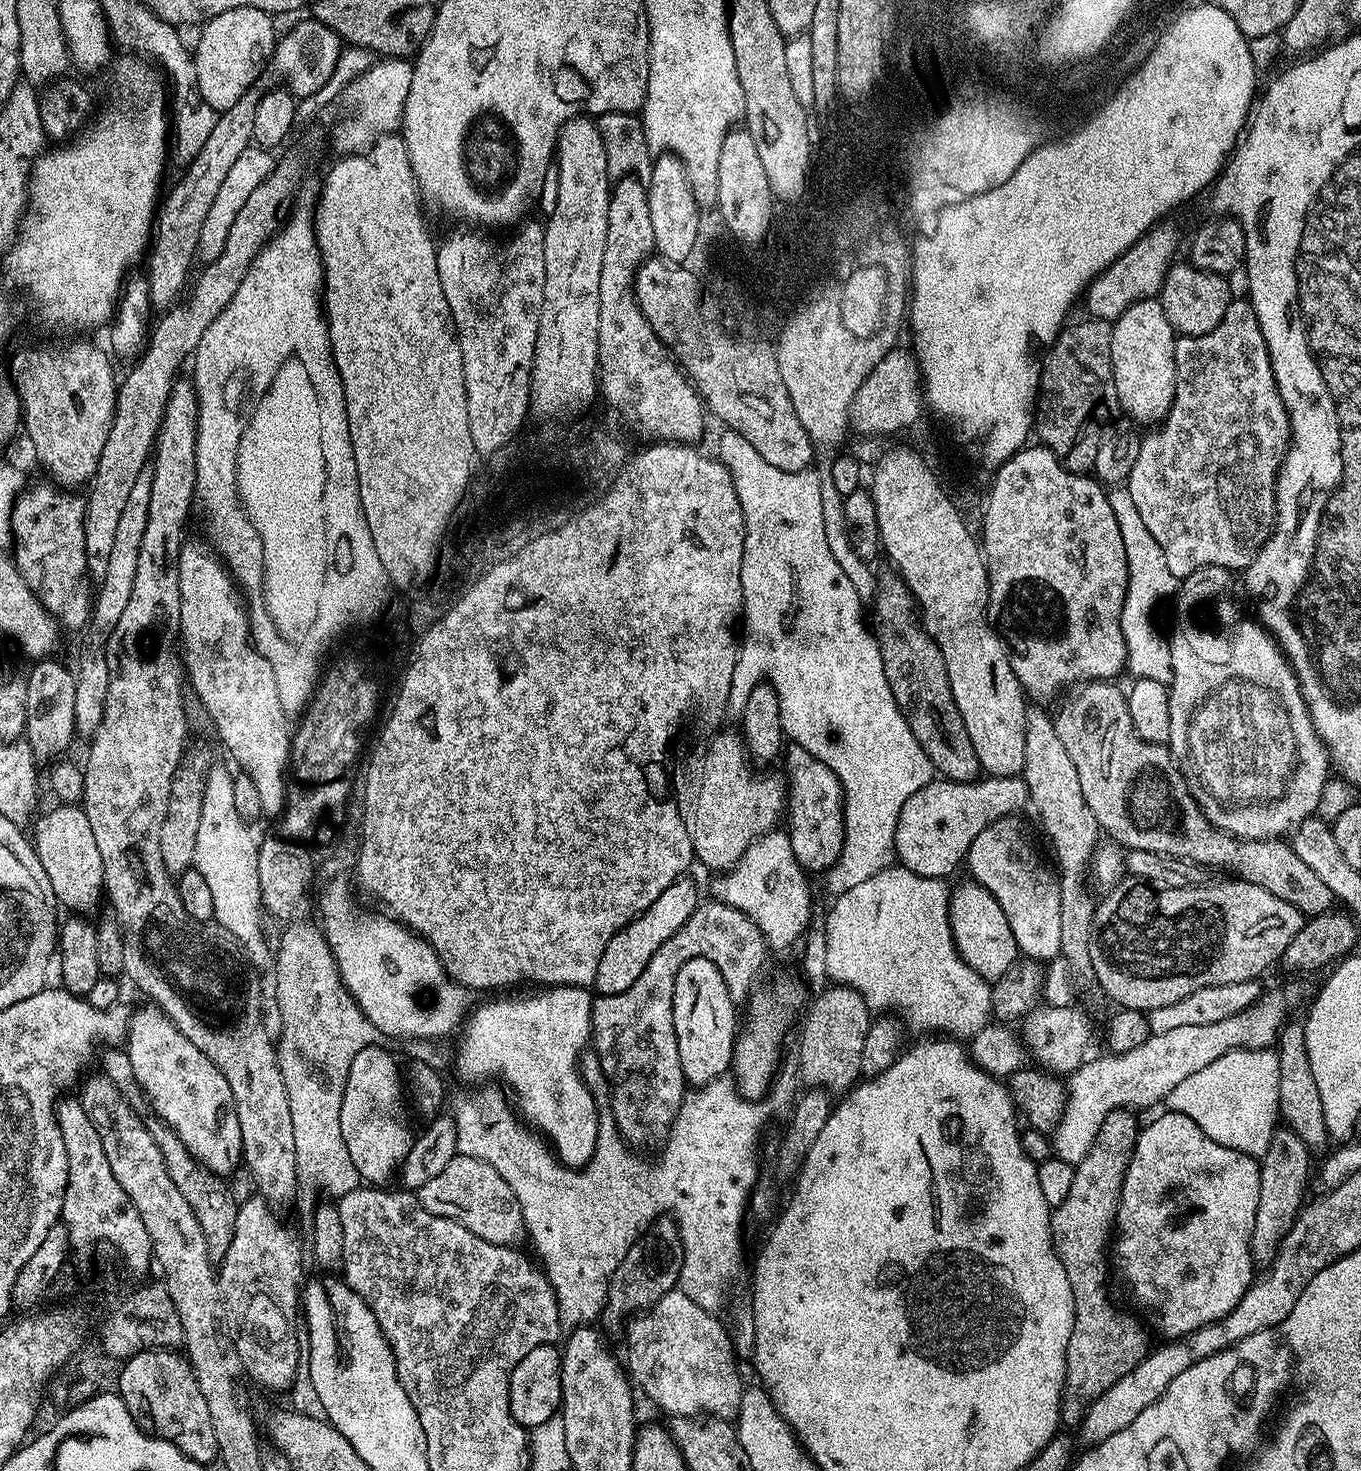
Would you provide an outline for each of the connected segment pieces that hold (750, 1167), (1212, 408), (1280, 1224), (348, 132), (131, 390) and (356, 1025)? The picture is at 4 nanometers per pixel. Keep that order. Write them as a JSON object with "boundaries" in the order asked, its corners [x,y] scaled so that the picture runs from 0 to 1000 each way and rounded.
{"boundaries":[[[[582,723],[572,727],[561,749],[547,747],[541,740],[539,732],[535,730],[529,731],[522,737],[514,738],[503,744],[499,756],[491,768],[491,774],[484,781],[485,787],[480,791],[472,789],[470,787],[472,785],[462,780],[453,767],[452,760],[447,755],[441,757],[439,776],[436,785],[425,795],[412,791],[403,776],[396,772],[385,772],[386,765],[378,758],[359,757],[356,761],[352,761],[349,757],[345,757],[343,760],[339,760],[337,762],[335,782],[342,787],[351,787],[363,793],[363,795],[366,795],[366,798],[369,798],[369,801],[372,802],[372,806],[375,806],[385,829],[387,842],[389,846],[391,843],[394,848],[393,853],[409,880],[412,906],[417,907],[422,903],[434,901],[442,894],[446,882],[447,872],[449,872],[451,863],[453,863],[464,846],[476,837],[482,829],[490,825],[497,831],[503,850],[498,878],[504,880],[504,882],[513,885],[513,888],[521,891],[526,891],[532,885],[536,888],[535,895],[538,897],[536,903],[539,906],[537,910],[541,927],[544,929],[553,929],[554,891],[552,886],[548,885],[547,876],[547,878],[544,876],[544,872],[546,870],[547,872],[548,870],[548,862],[546,862],[547,846],[544,844],[544,829],[546,828],[547,821],[548,824],[548,819],[556,807],[555,777],[558,775],[558,769],[561,768],[564,759],[575,755],[576,753],[577,755],[584,748],[586,744],[585,737],[586,738],[586,726]]],[[[914,203],[906,203],[905,207],[901,211],[898,219],[889,224],[889,227],[882,228],[867,228],[863,235],[863,249],[864,249],[864,267],[860,279],[856,281],[854,288],[849,292],[838,300],[836,314],[833,314],[833,320],[830,320],[830,325],[827,331],[830,339],[833,339],[833,344],[836,344],[836,349],[839,355],[848,363],[848,368],[854,371],[854,377],[857,377],[857,385],[860,385],[860,390],[869,393],[877,390],[883,385],[898,385],[903,387],[913,387],[918,386],[922,381],[926,372],[935,365],[935,360],[938,358],[938,349],[939,341],[938,339],[938,324],[943,317],[943,309],[949,300],[949,288],[946,286],[946,279],[940,270],[940,264],[936,257],[936,252],[933,246],[933,241],[930,235],[930,230],[926,224],[919,206]]],[[[945,765],[938,766],[933,779],[929,786],[925,787],[926,806],[924,806],[924,825],[921,825],[921,836],[920,837],[920,859],[921,860],[934,860],[940,850],[940,844],[943,842],[950,831],[952,831],[955,822],[960,817],[958,810],[961,808],[961,788],[963,784]]],[[[279,39],[252,62],[251,70],[259,80],[244,91],[250,105],[267,105],[281,92],[290,90],[297,80],[298,67],[301,64],[303,44],[299,40]]],[[[229,92],[223,98],[224,103],[220,101],[215,101],[209,107],[203,109],[200,118],[184,131],[178,143],[175,143],[172,151],[168,153],[164,167],[157,173],[159,175],[154,178],[153,182],[148,184],[138,205],[137,203],[123,210],[118,214],[120,215],[111,221],[107,236],[96,248],[98,250],[92,256],[90,254],[85,265],[85,281],[82,283],[81,298],[78,298],[78,303],[75,303],[75,311],[72,314],[70,324],[66,327],[62,341],[62,362],[65,392],[75,393],[78,390],[87,354],[93,345],[93,339],[96,339],[98,328],[101,328],[101,322],[104,322],[104,320],[109,317],[110,309],[114,304],[118,287],[120,284],[126,260],[133,255],[132,247],[143,240],[145,232],[148,232],[148,227],[151,227],[151,222],[154,222],[154,219],[157,219],[157,216],[160,216],[160,213],[166,211],[169,203],[175,200],[175,194],[178,194],[178,189],[181,189],[190,173],[206,157],[207,150],[212,146],[218,135],[217,130],[226,117],[226,111],[231,107],[232,103],[237,98],[237,93]]],[[[220,625],[217,627],[212,627],[212,631],[206,636],[206,642],[202,642],[201,644],[201,653],[203,650],[203,655],[201,655],[201,659],[204,663],[204,670],[204,680],[205,686],[207,687],[207,702],[204,708],[204,712],[203,713],[203,719],[206,723],[206,727],[207,727],[207,736],[210,736],[210,746],[213,748],[213,761],[216,765],[216,785],[217,785],[217,795],[219,795],[219,804],[220,807],[219,808],[219,822],[220,821],[220,835],[223,842],[220,844],[220,849],[223,853],[224,863],[229,863],[233,861],[232,856],[231,855],[231,831],[229,830],[229,825],[231,824],[234,818],[234,814],[235,810],[239,810],[239,814],[249,814],[254,812],[257,809],[265,807],[266,803],[263,795],[260,795],[260,790],[257,787],[257,782],[254,782],[254,776],[251,774],[251,744],[254,741],[254,730],[257,730],[257,722],[260,722],[261,718],[263,717],[263,714],[267,712],[272,712],[278,710],[281,707],[281,703],[275,697],[275,695],[272,695],[272,692],[269,692],[269,689],[266,689],[266,687],[263,684],[263,681],[260,681],[260,678],[256,674],[256,671],[251,668],[250,664],[250,660],[247,656],[246,653],[243,652],[244,646],[241,642],[241,638],[238,637],[237,633],[234,630],[232,631],[229,628],[226,628],[226,625]]]]}

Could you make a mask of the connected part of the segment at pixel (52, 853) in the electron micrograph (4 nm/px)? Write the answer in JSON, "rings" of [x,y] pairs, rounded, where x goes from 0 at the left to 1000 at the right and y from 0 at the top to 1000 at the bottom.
{"rings":[[[43,547],[41,549],[31,554],[24,566],[24,576],[31,586],[31,590],[37,598],[42,614],[50,617],[51,619],[63,621],[71,617],[76,608],[76,592],[75,581],[70,572],[69,564],[61,549],[58,547]]]}

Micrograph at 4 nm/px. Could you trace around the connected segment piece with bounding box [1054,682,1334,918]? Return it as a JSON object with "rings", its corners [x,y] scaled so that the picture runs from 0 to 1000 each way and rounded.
{"rings":[[[797,464],[774,484],[777,502],[780,504],[780,507],[783,507],[783,513],[786,513],[789,523],[792,523],[792,532],[795,532],[795,542],[798,542],[798,548],[801,548],[804,556],[807,556],[809,566],[829,578],[848,578],[848,581],[874,585],[888,591],[897,590],[899,594],[904,594],[933,605],[933,608],[948,613],[959,623],[971,623],[972,620],[976,619],[980,615],[979,606],[974,600],[971,600],[971,597],[968,597],[968,594],[965,594],[965,591],[963,591],[963,589],[960,589],[960,586],[957,586],[957,583],[954,583],[954,581],[951,581],[949,573],[940,570],[912,571],[910,568],[903,568],[891,562],[885,554],[885,550],[877,542],[869,527],[865,524],[865,517],[860,508],[846,506],[835,499],[830,491],[827,468],[820,466],[817,464]]]}

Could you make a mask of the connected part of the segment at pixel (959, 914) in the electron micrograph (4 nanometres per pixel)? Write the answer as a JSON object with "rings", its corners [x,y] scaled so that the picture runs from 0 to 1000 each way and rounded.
{"rings":[[[709,598],[709,601],[700,603],[697,613],[697,623],[699,630],[699,637],[702,641],[704,649],[722,665],[727,668],[735,666],[744,659],[748,653],[748,645],[745,640],[745,635],[742,632],[742,627],[739,627],[739,621],[736,621],[736,616],[721,601],[716,598]]]}

